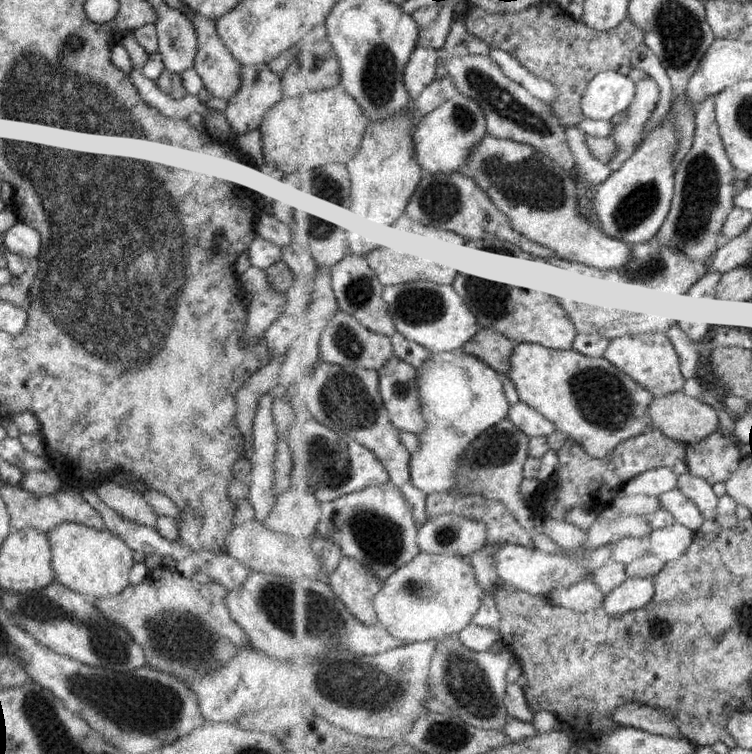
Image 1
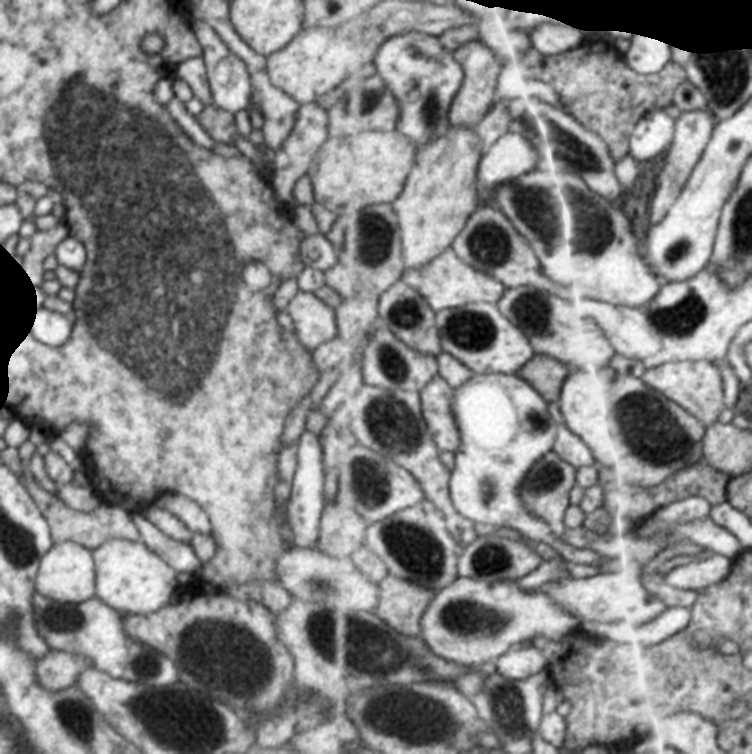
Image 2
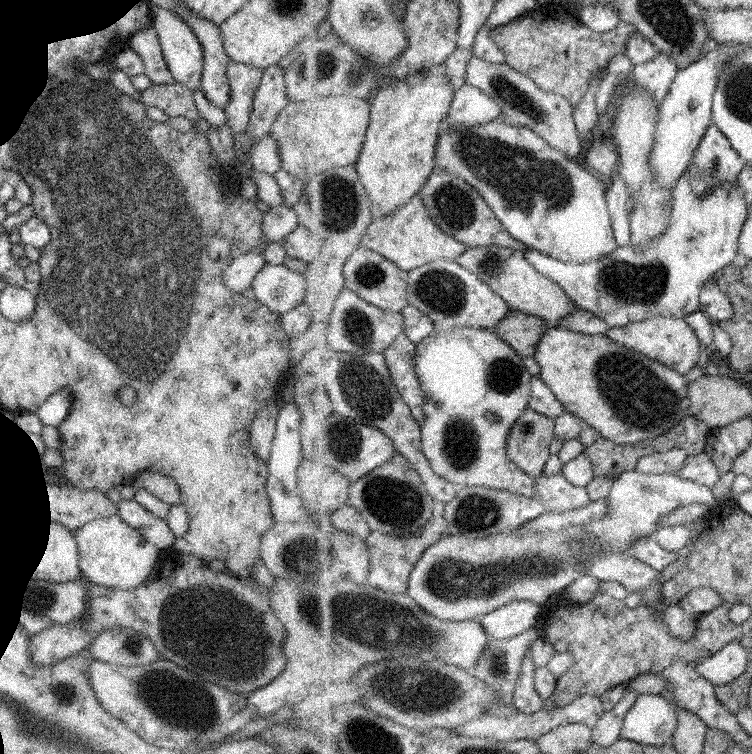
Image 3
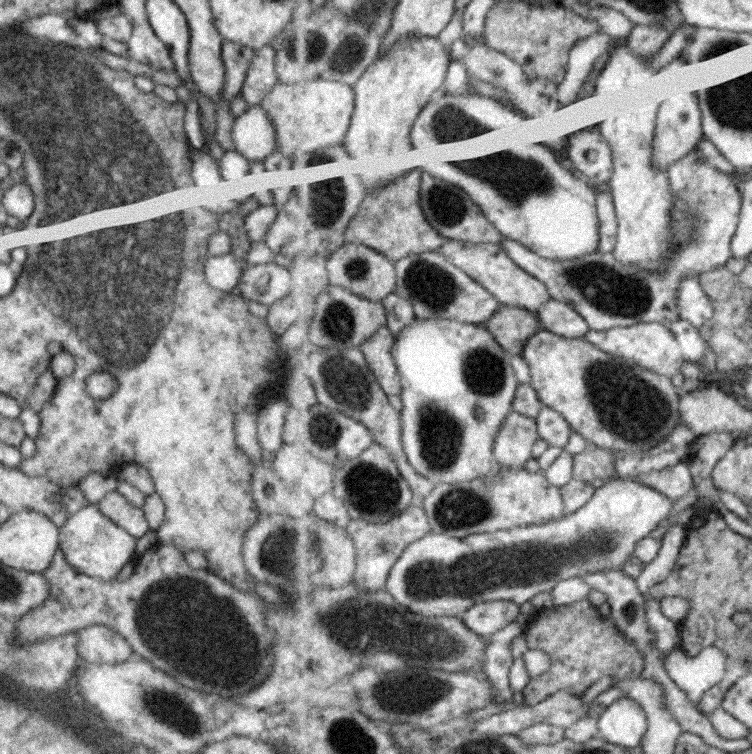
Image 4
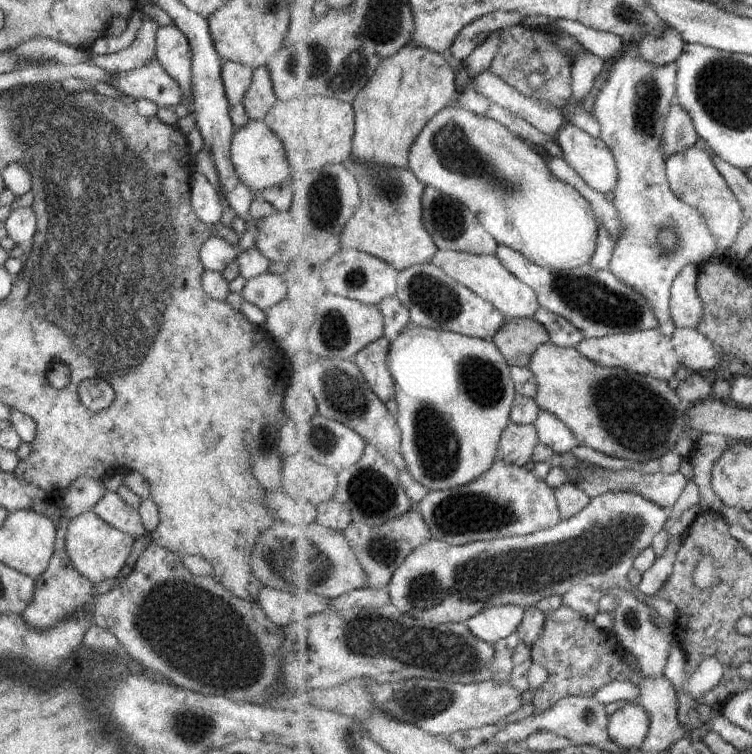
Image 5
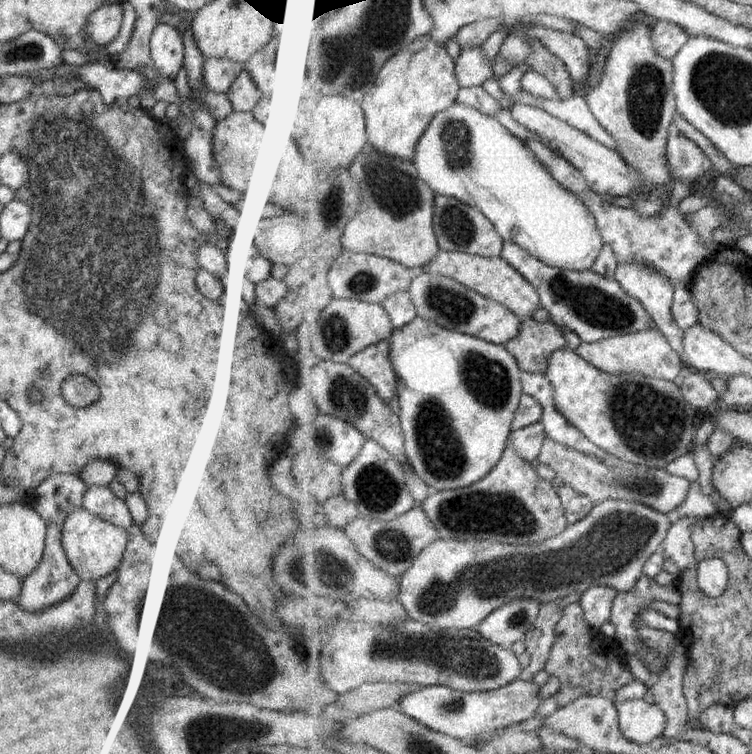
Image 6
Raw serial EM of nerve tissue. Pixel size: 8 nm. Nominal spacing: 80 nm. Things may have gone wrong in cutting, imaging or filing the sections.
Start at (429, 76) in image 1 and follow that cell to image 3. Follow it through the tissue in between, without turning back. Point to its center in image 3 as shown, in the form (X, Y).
(433, 23)

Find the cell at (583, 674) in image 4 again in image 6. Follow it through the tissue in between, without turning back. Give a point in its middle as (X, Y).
(586, 663)

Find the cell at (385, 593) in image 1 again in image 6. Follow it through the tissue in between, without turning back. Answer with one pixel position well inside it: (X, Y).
(453, 585)

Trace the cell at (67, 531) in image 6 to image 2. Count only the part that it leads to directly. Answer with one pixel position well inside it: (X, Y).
(130, 578)

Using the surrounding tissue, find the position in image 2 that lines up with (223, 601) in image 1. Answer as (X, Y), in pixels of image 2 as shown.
(264, 620)

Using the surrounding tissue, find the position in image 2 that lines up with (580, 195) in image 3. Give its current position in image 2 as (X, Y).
(615, 235)

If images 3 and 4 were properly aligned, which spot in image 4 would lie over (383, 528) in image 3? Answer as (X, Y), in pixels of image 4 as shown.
(362, 522)

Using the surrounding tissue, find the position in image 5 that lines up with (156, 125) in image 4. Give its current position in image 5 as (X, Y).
(160, 151)

